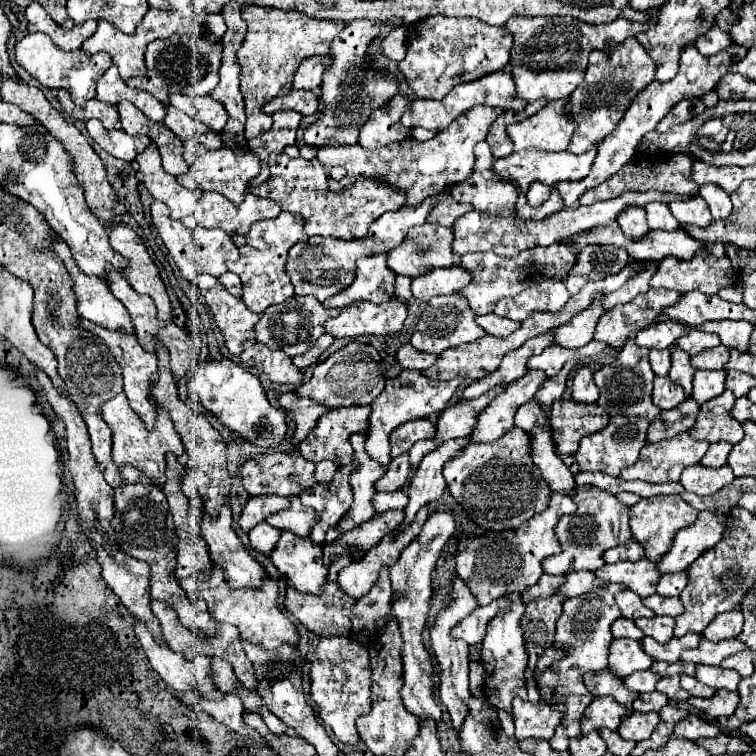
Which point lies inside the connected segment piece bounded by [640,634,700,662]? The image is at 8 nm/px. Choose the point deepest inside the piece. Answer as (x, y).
(670, 652)

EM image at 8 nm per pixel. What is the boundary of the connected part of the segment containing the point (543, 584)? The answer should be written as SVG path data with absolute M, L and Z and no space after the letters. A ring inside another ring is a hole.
M544 574L540 578L540 582L536 584L538 594L542 594L542 596L544 594L554 594L562 582L564 582L564 576L548 576L548 574Z

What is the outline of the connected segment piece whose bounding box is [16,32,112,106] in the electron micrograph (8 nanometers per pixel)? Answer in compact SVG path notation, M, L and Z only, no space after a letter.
M32 32L26 34L18 44L16 44L16 62L30 72L42 86L46 88L64 88L70 92L72 100L80 106L84 106L86 100L96 96L96 82L100 76L110 68L112 56L110 54L84 54L84 50L60 50L46 34Z

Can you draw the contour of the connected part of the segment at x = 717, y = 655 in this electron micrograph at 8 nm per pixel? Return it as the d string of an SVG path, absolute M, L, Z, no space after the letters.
M702 638L698 648L688 650L682 660L684 662L694 662L694 664L714 664L714 666L718 666L724 658L728 658L728 656L744 650L744 648L746 646L736 638L724 640L724 642L710 642L710 640Z

